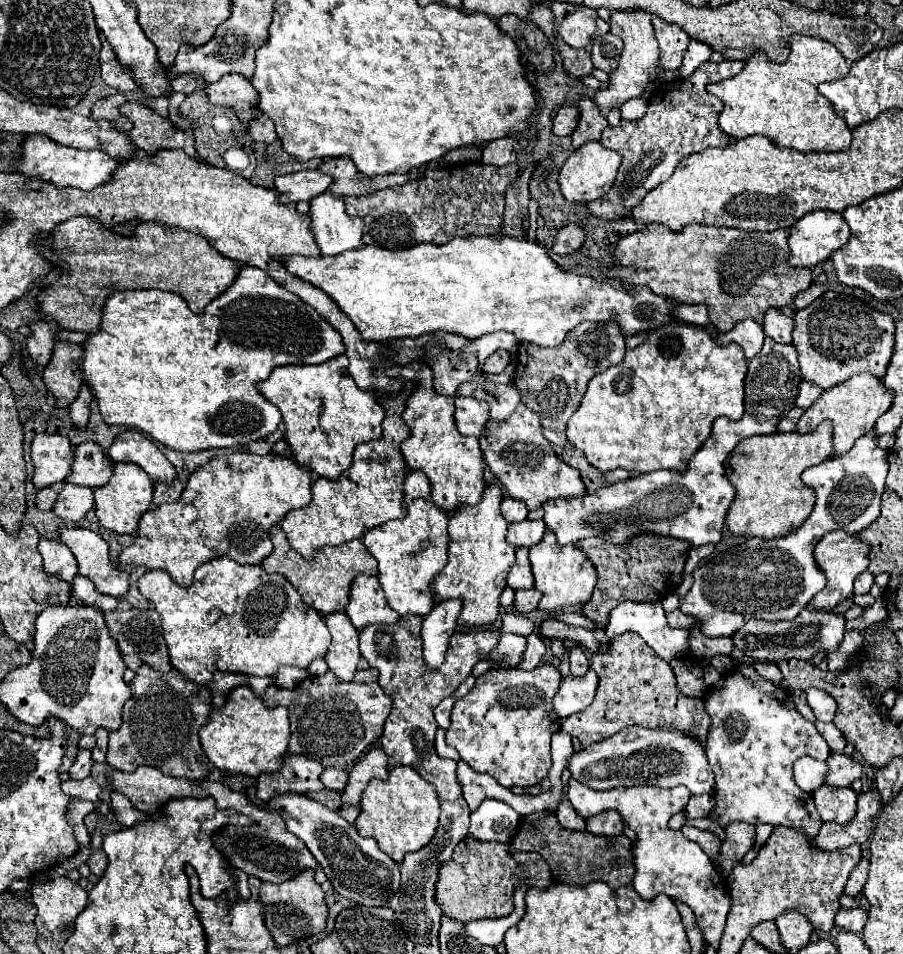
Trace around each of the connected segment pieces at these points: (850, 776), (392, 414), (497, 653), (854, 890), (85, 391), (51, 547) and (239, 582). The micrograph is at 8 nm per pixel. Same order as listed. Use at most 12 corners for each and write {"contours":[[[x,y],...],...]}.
{"contours":[[[831,753],[825,783],[849,787],[863,767],[849,755]],[[413,392],[381,399],[385,441],[361,443],[281,521],[305,559],[401,519],[401,419]],[[503,633],[489,659],[501,669],[517,667],[525,637]],[[869,859],[851,871],[845,895],[861,895],[869,877]],[[81,385],[77,399],[71,403],[71,419],[85,427],[89,419],[91,387]],[[41,537],[47,573],[71,585],[77,573],[73,553],[59,539]],[[227,557],[179,587],[147,571],[171,665],[307,669],[325,619],[283,575]]]}

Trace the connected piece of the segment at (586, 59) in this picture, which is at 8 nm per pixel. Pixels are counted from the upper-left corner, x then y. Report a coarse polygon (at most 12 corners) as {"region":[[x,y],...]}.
{"region":[[557,33],[565,71],[575,79],[593,71],[591,47],[573,49]]}

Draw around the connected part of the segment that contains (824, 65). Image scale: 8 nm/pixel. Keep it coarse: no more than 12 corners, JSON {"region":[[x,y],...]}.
{"region":[[791,37],[707,85],[719,129],[781,149],[845,151],[851,129],[817,91],[847,77],[829,41]]}

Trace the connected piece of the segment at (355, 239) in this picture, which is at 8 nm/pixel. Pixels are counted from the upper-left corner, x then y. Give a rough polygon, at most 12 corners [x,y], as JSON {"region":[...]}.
{"region":[[329,191],[311,201],[323,255],[363,247],[363,221]]}

